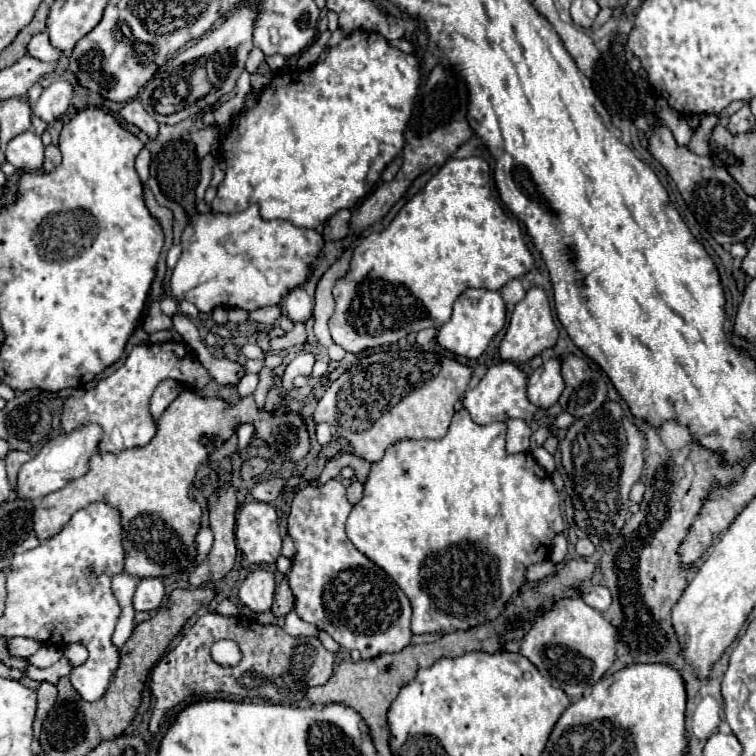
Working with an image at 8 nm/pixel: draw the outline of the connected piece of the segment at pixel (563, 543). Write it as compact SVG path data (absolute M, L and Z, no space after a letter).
M556 535L554 537L554 543L552 543L552 561L554 563L562 563L564 557L566 557L566 551L568 551L568 539L566 535Z

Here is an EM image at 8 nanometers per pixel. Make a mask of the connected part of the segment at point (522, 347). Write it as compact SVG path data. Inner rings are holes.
M532 287L526 297L514 307L512 317L510 317L510 325L506 329L506 335L500 343L498 355L502 361L512 361L512 363L528 363L532 357L540 355L544 349L552 347L558 341L558 329L554 325L552 319L552 311L550 311L550 303L548 297L544 293L544 289L540 287Z

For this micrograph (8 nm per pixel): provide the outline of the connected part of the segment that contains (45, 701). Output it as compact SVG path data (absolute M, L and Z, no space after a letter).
M42 681L40 687L38 687L38 713L36 713L36 727L46 719L48 711L54 707L58 699L58 691L56 691L56 685L48 683L48 681Z

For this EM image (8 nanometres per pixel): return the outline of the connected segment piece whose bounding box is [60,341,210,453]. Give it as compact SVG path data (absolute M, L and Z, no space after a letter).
M166 341L158 345L152 343L134 345L120 369L100 379L98 385L86 391L82 397L68 397L64 401L60 417L62 431L66 433L86 423L96 423L102 429L102 439L98 443L98 451L102 453L120 453L136 445L146 445L156 433L156 425L149 411L150 397L156 385L164 379L176 379L184 387L188 383L188 387L192 389L200 389L210 381L200 361L194 359L188 353L186 345L178 341Z

